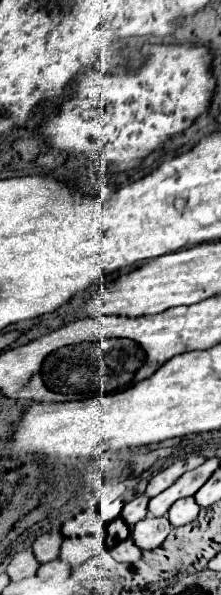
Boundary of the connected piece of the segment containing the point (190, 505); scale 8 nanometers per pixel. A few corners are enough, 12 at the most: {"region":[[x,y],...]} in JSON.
{"region":[[195,498],[177,500],[169,508],[173,526],[189,524],[201,506]]}

